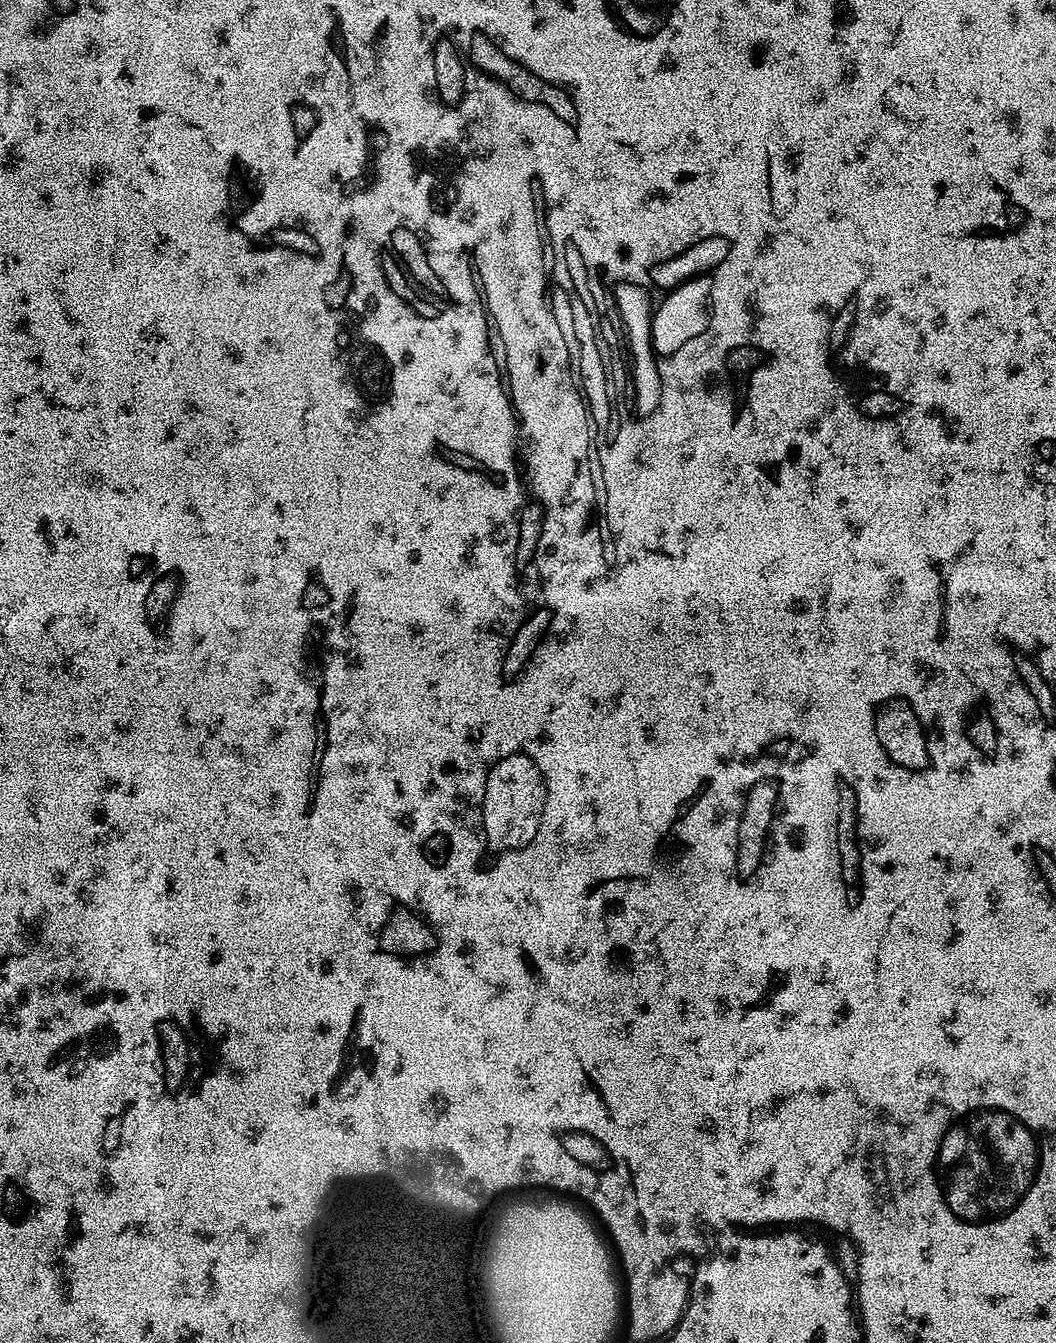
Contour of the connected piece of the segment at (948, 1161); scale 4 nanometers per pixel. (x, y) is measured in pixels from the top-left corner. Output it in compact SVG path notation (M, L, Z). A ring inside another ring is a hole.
M977 1110L957 1119L940 1144L938 1168L942 1173L944 1200L959 1220L971 1224L996 1220L996 1212L1016 1204L1016 1196L1028 1188L1032 1164L1036 1164L1032 1140L1016 1124L1016 1116L1012 1116L1012 1124L996 1124L996 1110Z

